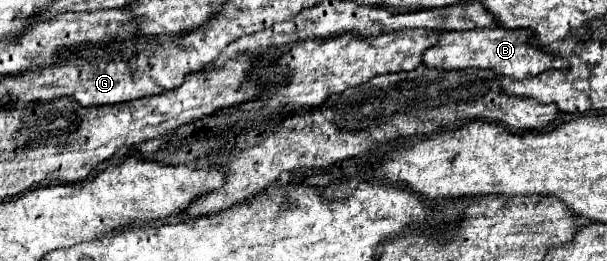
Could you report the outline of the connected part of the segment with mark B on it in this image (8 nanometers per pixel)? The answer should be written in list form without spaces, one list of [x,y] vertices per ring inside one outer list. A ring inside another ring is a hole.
[[[502,26],[494,28],[476,28],[460,32],[440,32],[438,42],[424,50],[422,64],[426,68],[440,70],[462,70],[462,68],[490,68],[502,76],[522,80],[526,76],[536,76],[548,68],[566,68],[564,60],[558,60],[546,52],[536,50],[528,44],[528,30],[508,30]]]

